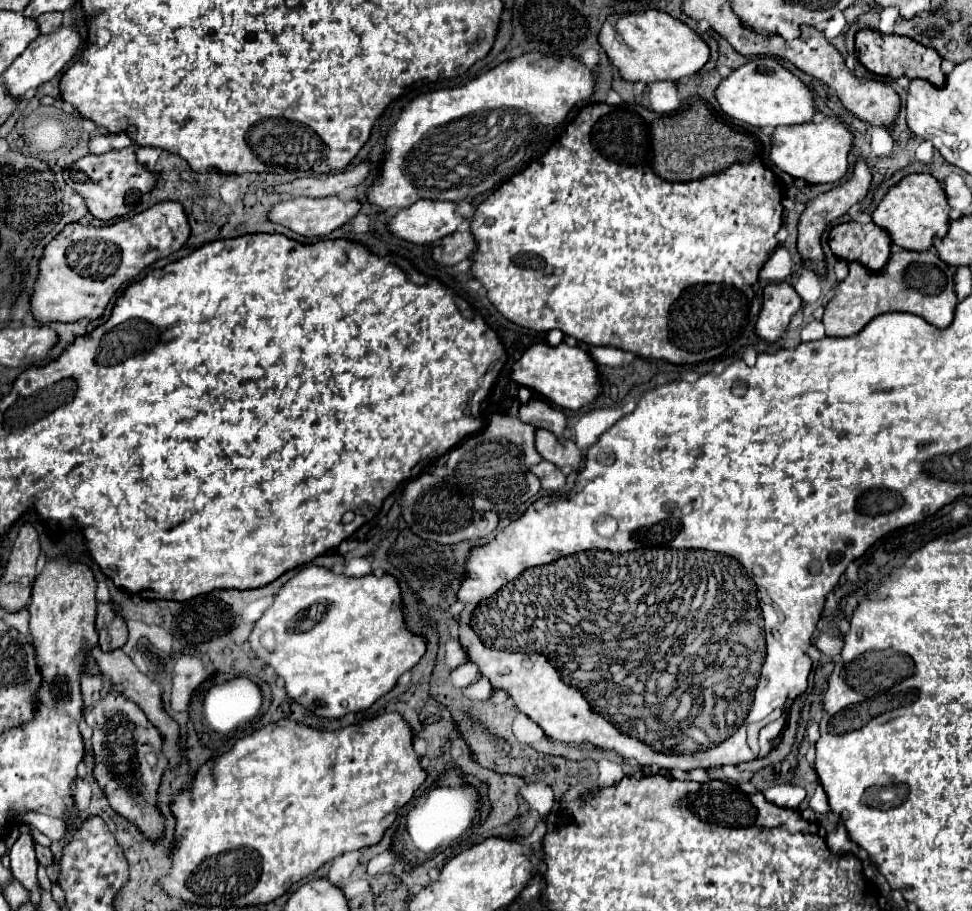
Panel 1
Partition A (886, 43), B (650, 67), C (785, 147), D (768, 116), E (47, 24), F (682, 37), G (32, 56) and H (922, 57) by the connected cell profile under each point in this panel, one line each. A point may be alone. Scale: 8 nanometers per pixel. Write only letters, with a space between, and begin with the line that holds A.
A H
B F
C
D
E
G

